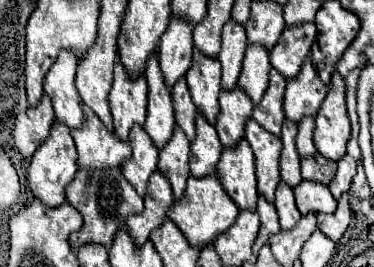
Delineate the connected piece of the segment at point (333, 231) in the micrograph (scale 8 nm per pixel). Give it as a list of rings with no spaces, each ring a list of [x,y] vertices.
[[[348,194],[338,198],[338,208],[334,214],[316,214],[318,216],[318,230],[326,234],[332,242],[338,242],[350,224],[350,208],[348,208]]]

